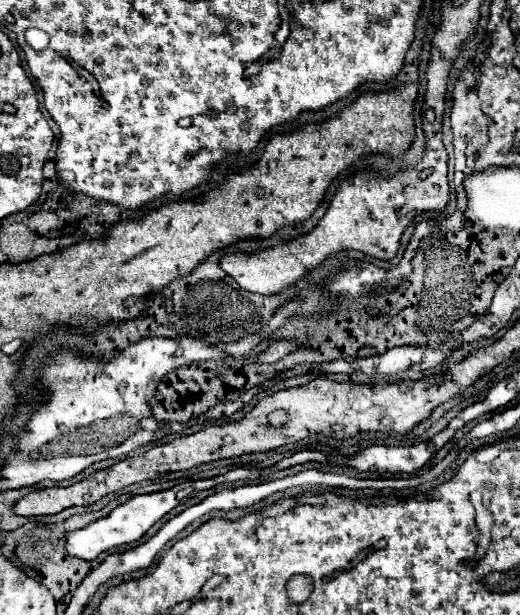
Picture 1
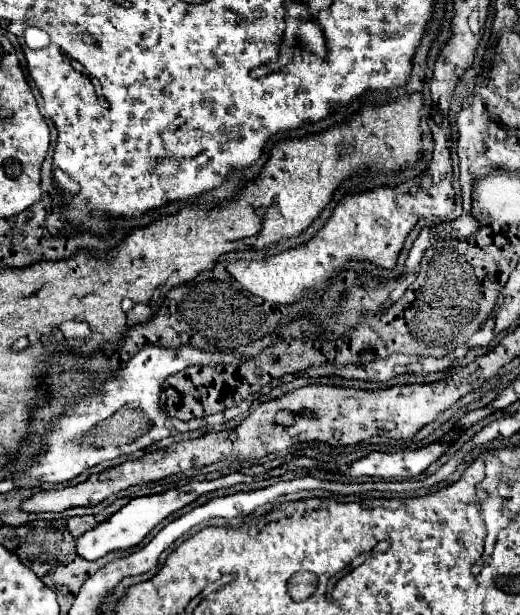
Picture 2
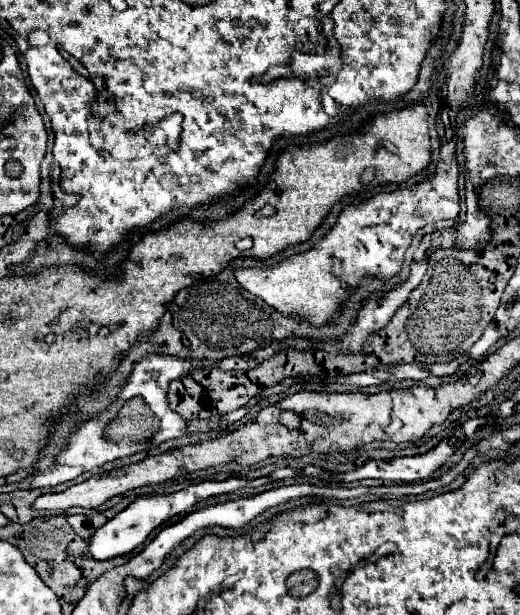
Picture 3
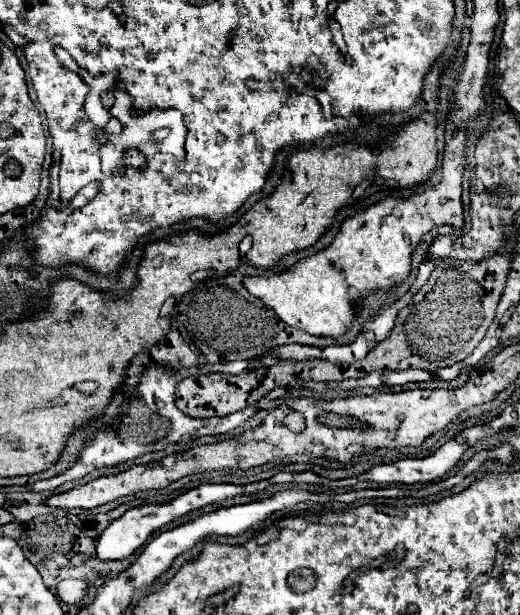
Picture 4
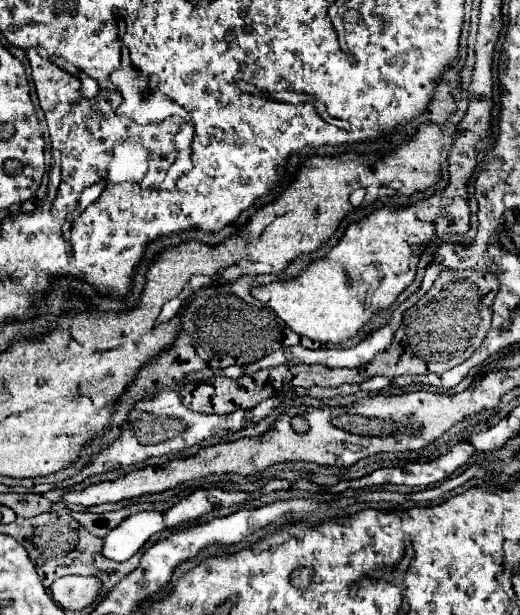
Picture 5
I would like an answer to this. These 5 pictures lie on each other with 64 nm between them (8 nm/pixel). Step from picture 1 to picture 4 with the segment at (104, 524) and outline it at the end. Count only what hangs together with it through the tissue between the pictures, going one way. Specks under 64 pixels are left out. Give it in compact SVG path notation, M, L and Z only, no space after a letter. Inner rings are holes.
M200 484L200 486L192 488L192 490L176 496L170 502L164 502L164 504L142 504L142 506L130 508L120 518L110 522L108 528L96 538L96 556L100 560L122 560L122 558L128 558L130 554L134 554L148 540L148 536L154 530L160 530L168 522L172 522L172 520L176 520L180 516L186 516L192 510L204 508L204 506L208 506L212 502L224 500L224 498L228 498L228 484Z

